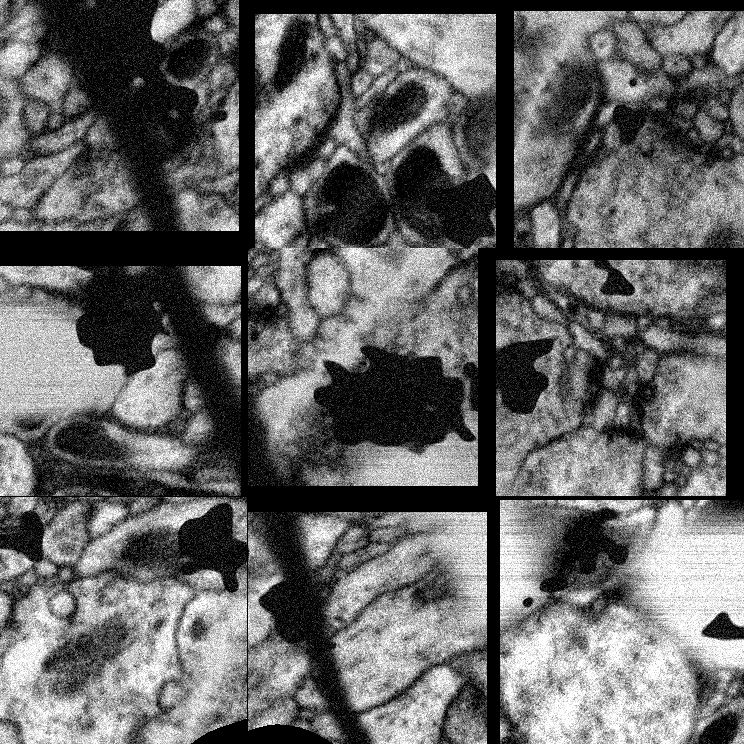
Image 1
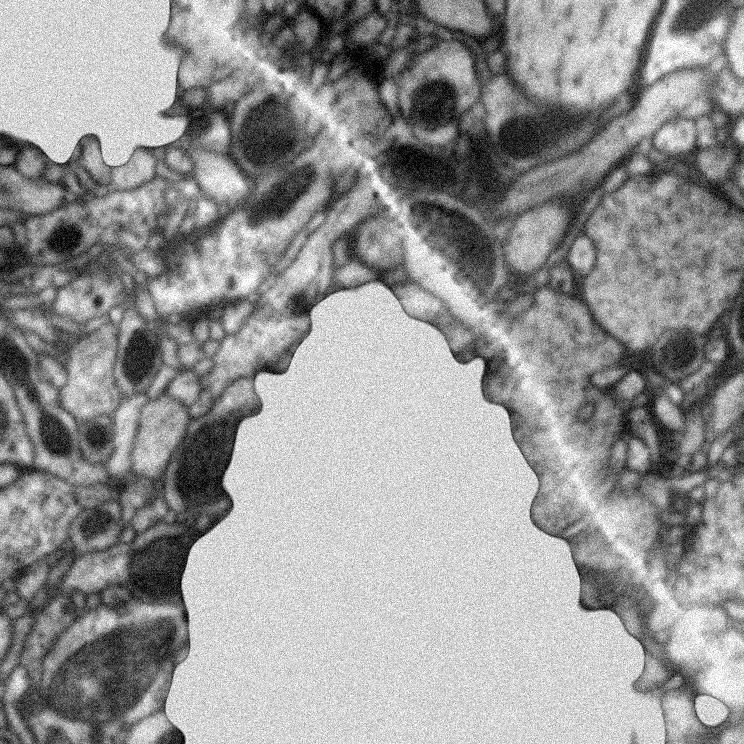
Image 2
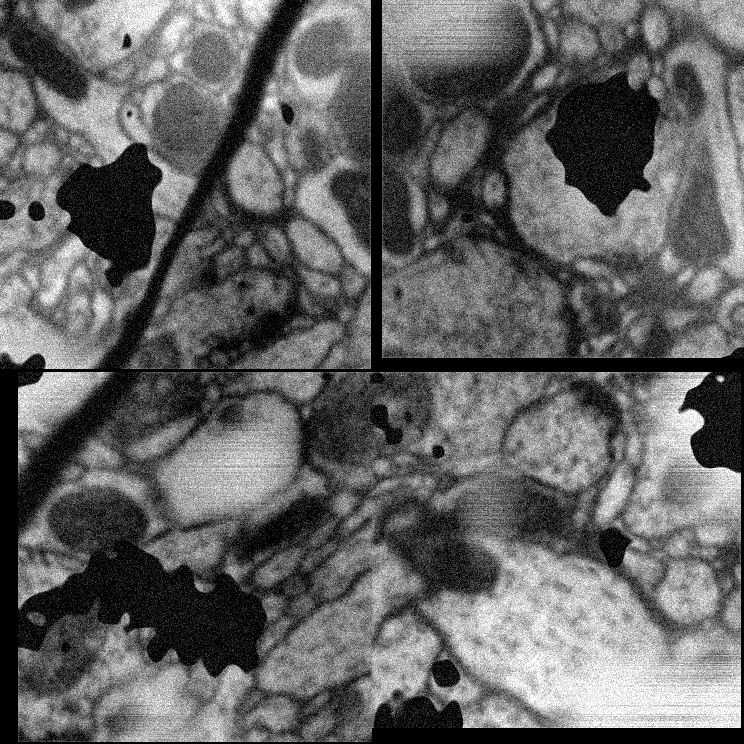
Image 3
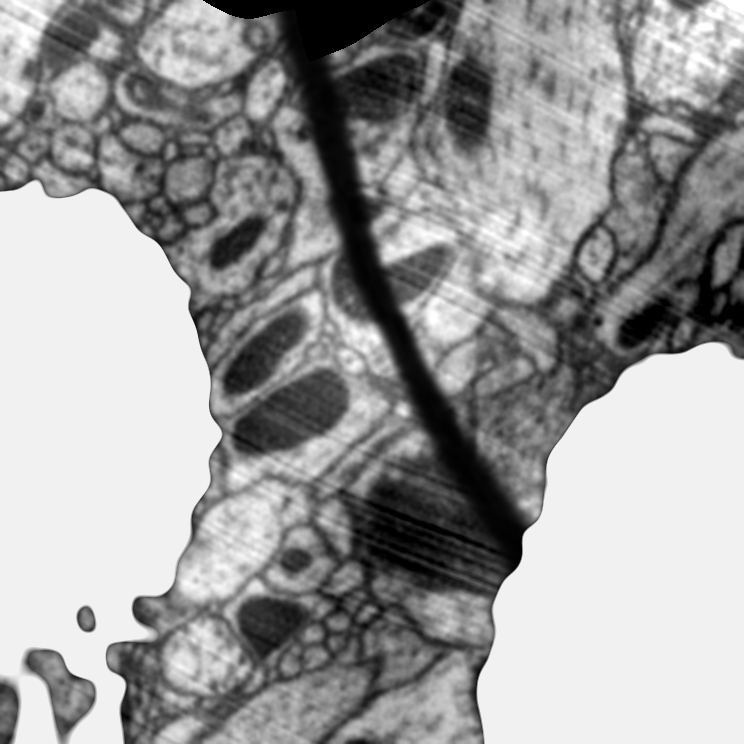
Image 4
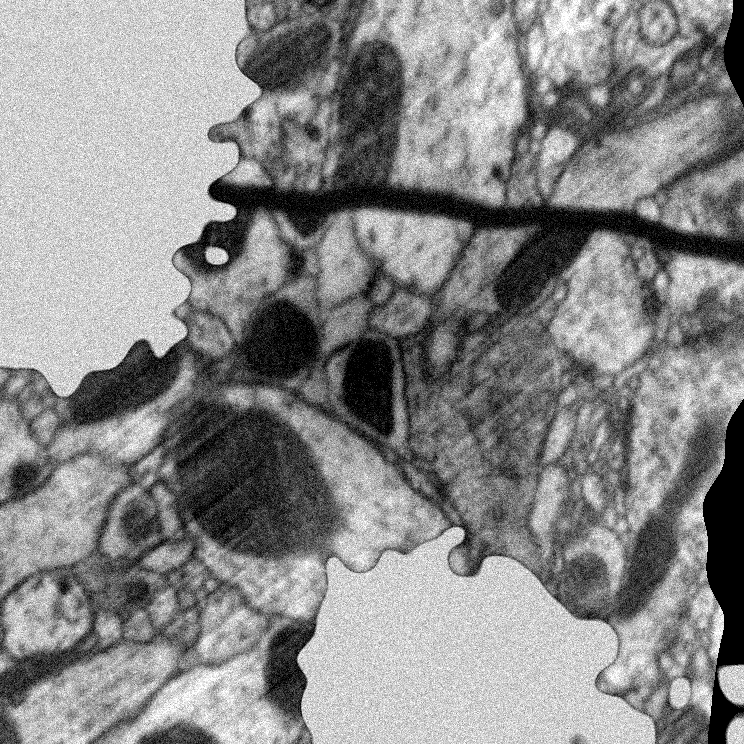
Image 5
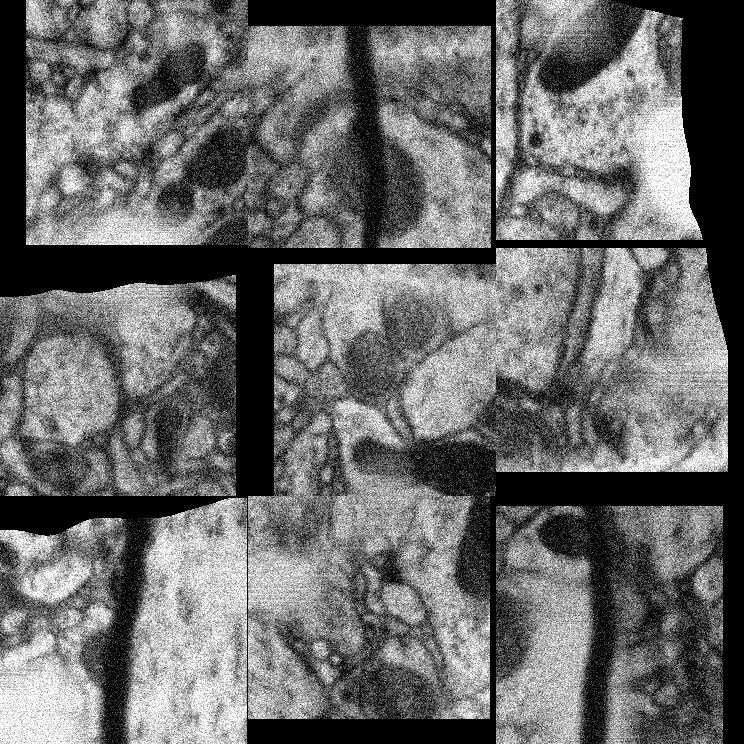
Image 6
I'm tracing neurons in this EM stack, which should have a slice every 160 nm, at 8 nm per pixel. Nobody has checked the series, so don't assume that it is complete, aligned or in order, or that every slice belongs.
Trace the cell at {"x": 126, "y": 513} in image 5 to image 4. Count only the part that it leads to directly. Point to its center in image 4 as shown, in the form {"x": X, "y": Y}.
{"x": 303, "y": 567}

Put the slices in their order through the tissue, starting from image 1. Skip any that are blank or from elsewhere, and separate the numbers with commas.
1, 3, 2, 6, 4, 5

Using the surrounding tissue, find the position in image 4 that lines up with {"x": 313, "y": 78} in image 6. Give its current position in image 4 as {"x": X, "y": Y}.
{"x": 401, "y": 457}

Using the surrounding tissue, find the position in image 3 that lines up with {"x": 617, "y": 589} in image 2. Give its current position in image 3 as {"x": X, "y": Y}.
{"x": 538, "y": 500}

